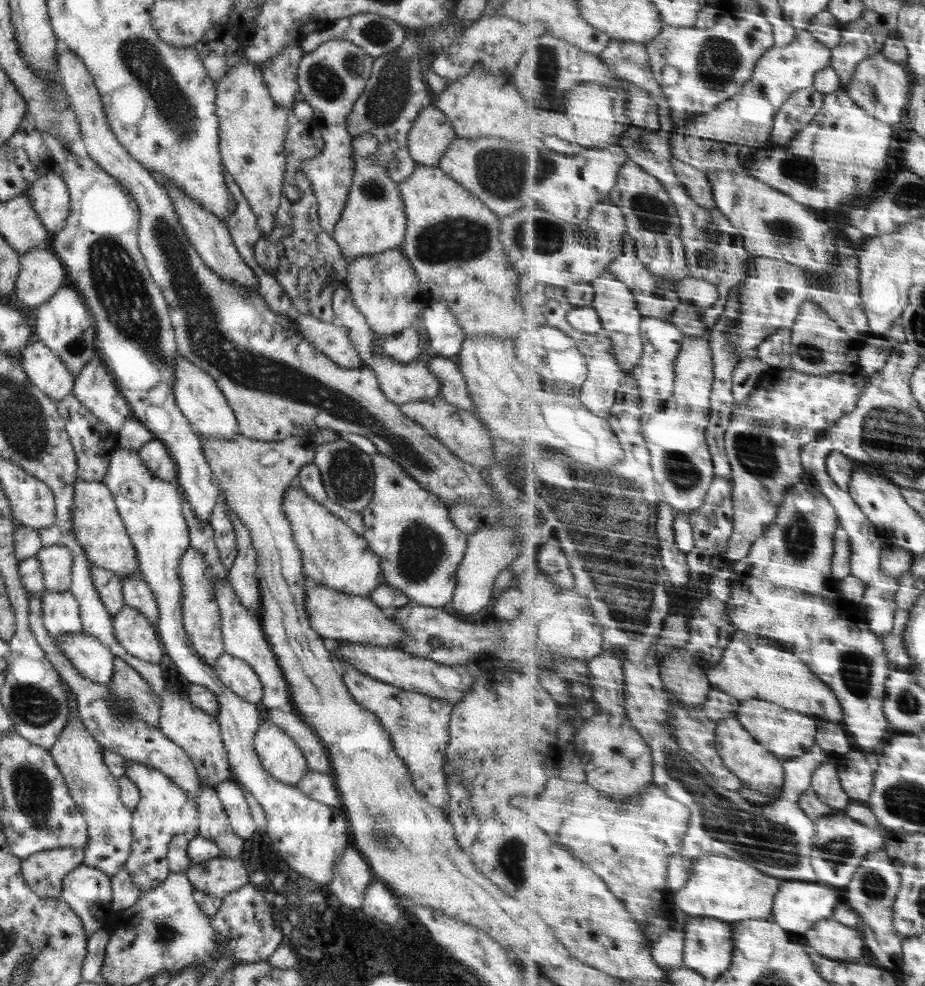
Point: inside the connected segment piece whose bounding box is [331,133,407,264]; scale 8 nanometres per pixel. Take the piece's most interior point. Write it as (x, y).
(373, 220)

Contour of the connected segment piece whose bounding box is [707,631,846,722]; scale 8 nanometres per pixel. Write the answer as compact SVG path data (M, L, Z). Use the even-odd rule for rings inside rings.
M738 632L730 641L724 658L716 666L707 668L707 675L713 688L723 689L741 701L769 700L819 720L846 720L842 700L835 689L826 684L803 657L776 639Z

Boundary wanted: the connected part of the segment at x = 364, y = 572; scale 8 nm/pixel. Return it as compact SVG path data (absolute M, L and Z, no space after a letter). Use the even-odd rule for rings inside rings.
M296 483L288 488L288 492L284 492L283 511L290 523L296 546L300 549L304 574L310 582L333 591L363 597L369 597L369 592L384 584L379 556L372 552L366 539L310 499Z

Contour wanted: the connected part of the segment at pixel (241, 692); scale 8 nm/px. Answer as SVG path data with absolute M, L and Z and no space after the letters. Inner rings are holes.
M224 652L218 657L213 669L222 684L242 700L252 704L261 701L263 697L262 683L247 662Z

